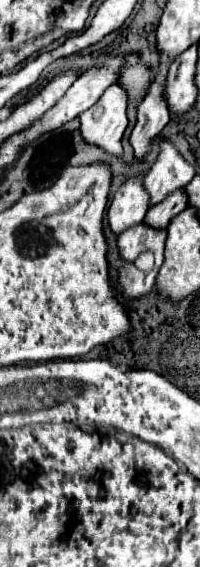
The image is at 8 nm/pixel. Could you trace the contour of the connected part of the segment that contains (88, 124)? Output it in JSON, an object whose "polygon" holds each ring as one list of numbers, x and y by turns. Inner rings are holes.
{"polygon":[[110,85,102,97,80,117,80,133,88,145,96,145,114,157,122,157,122,135,128,125,126,91]]}

